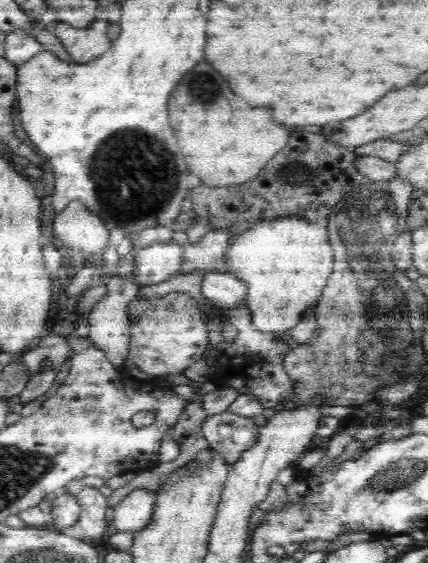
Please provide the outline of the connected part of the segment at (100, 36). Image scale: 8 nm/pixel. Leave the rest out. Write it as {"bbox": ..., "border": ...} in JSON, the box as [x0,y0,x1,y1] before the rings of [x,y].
{"bbox":[51,20,112,63],"border":[[[94,20],[87,28],[79,28],[57,21],[51,29],[74,62],[88,63],[111,48],[112,41],[107,34],[109,24],[108,21]]]}

